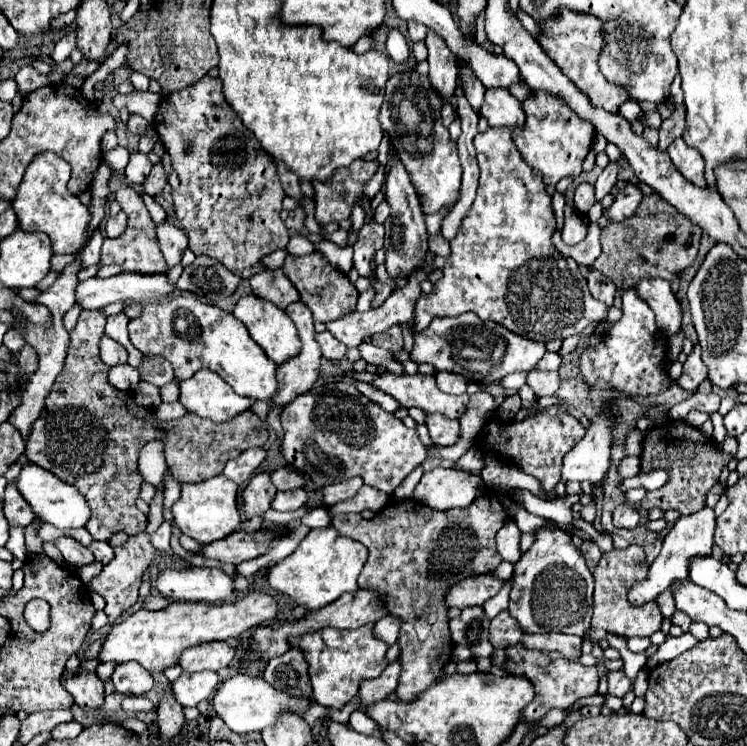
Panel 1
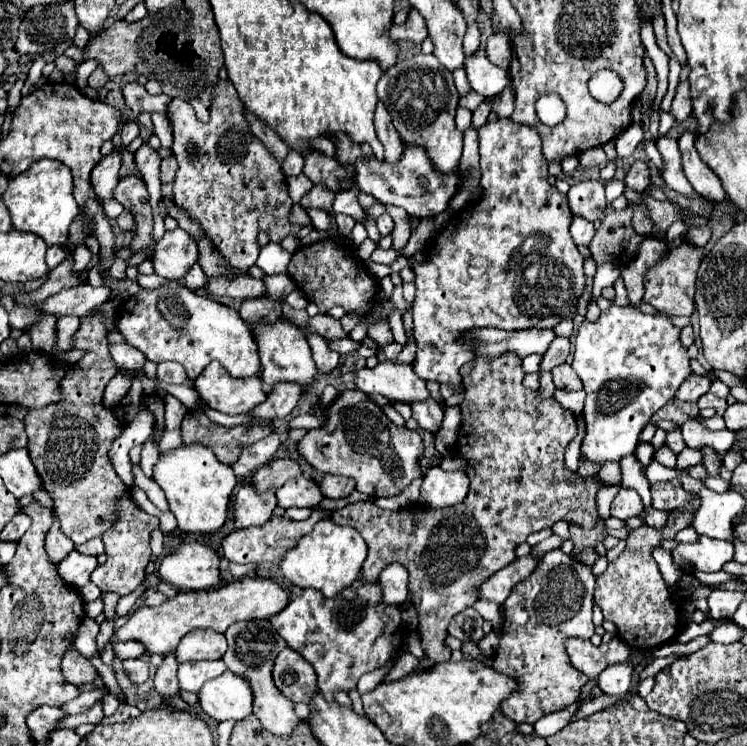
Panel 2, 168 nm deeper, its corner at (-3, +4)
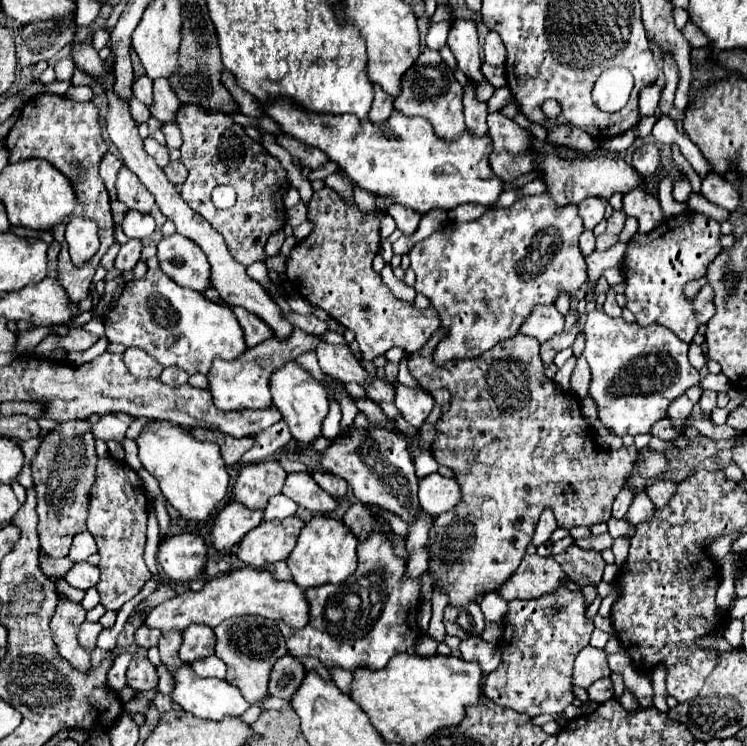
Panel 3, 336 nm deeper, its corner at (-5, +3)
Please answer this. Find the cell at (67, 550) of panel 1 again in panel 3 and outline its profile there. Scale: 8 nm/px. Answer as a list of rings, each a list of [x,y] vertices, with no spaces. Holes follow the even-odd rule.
[[[87,561],[75,563],[75,567],[65,575],[65,581],[79,591],[87,591],[89,587],[95,587],[99,583],[99,569],[89,565]]]

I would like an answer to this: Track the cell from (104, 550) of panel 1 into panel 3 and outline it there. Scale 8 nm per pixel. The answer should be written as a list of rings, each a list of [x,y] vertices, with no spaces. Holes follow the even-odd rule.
[[[83,531],[83,533],[75,535],[73,545],[71,545],[71,551],[69,551],[69,559],[75,561],[75,563],[77,561],[85,561],[93,553],[97,553],[97,545],[95,545],[91,533],[89,531]]]

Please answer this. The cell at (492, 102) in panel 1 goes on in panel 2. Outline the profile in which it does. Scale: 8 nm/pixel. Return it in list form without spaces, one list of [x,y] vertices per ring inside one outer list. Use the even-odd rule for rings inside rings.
[[[483,48],[475,56],[465,60],[465,70],[467,70],[471,88],[481,96],[491,98],[497,92],[501,92],[505,86],[509,86],[509,72],[503,68],[497,68],[487,58],[487,52]]]

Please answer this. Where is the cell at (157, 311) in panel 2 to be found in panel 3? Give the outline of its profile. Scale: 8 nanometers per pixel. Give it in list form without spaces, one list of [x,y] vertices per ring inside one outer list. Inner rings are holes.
[[[147,269],[141,279],[125,283],[117,305],[103,317],[103,325],[111,343],[139,347],[163,367],[177,365],[189,375],[207,375],[215,357],[233,361],[247,351],[243,329],[227,305],[213,303],[199,291],[175,285],[161,269]]]

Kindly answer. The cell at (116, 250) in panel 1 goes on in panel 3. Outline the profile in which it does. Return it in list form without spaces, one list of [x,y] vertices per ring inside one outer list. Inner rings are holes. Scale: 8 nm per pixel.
[[[125,165],[121,167],[115,185],[117,185],[119,201],[123,201],[129,209],[135,209],[139,213],[149,213],[151,207],[155,205],[155,199],[151,197],[151,193],[145,189],[139,177],[131,173]]]

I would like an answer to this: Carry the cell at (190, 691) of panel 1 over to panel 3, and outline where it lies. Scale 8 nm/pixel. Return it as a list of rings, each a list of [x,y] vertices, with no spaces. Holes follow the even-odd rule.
[[[211,655],[211,657],[205,657],[205,659],[199,659],[195,663],[191,663],[193,671],[199,675],[199,677],[217,677],[217,679],[225,679],[225,663]]]

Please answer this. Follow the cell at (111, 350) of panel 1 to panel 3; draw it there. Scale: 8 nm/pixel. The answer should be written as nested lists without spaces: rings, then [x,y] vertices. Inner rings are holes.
[[[129,347],[123,357],[125,357],[125,365],[127,365],[129,373],[135,377],[159,377],[163,371],[163,367],[151,355],[147,355],[143,349]]]

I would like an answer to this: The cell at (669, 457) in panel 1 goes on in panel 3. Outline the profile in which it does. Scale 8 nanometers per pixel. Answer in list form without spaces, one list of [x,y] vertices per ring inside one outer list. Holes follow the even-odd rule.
[[[655,479],[655,481],[651,481],[651,485],[647,485],[645,493],[651,497],[651,501],[657,507],[663,507],[671,499],[671,495],[675,493],[675,487],[677,485],[673,481],[669,481],[669,479]]]

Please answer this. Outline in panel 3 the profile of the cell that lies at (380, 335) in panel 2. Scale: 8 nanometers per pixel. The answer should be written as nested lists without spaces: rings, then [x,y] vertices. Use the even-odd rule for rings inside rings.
[[[335,189],[315,191],[307,213],[313,229],[307,239],[293,247],[285,269],[285,275],[303,299],[355,333],[365,361],[373,361],[391,347],[413,353],[421,349],[439,327],[435,309],[417,309],[397,299],[381,281],[381,275],[373,271],[371,261],[381,247],[379,223],[383,215],[383,211],[361,211],[355,203],[347,203]]]

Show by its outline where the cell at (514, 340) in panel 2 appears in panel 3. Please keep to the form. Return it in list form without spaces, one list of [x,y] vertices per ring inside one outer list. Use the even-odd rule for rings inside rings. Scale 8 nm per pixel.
[[[537,305],[531,317],[521,325],[523,335],[535,337],[539,343],[551,339],[555,333],[563,331],[565,317],[557,311],[555,305]]]

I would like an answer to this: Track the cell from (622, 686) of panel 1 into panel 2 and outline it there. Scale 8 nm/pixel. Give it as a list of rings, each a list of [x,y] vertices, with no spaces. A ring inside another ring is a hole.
[[[629,662],[609,666],[599,674],[599,688],[609,696],[625,696],[629,692],[631,672],[633,666]]]

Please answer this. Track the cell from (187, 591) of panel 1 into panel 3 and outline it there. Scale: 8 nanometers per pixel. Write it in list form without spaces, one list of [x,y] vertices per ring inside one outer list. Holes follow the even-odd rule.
[[[195,533],[167,535],[159,543],[157,563],[173,581],[193,581],[203,573],[207,563],[207,545]]]

